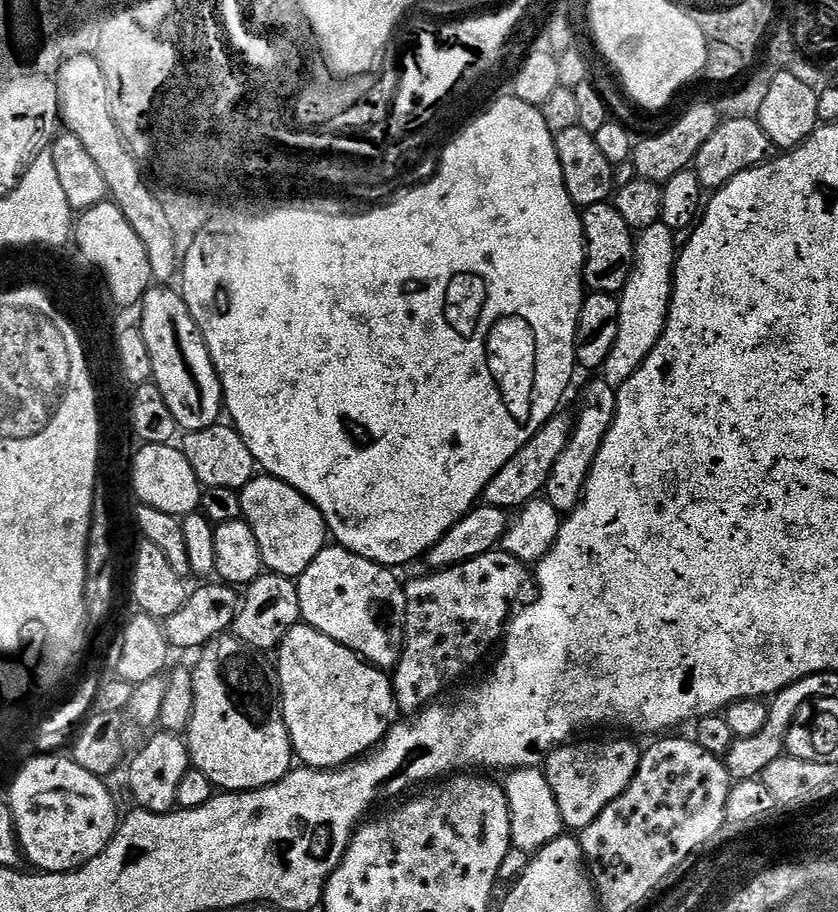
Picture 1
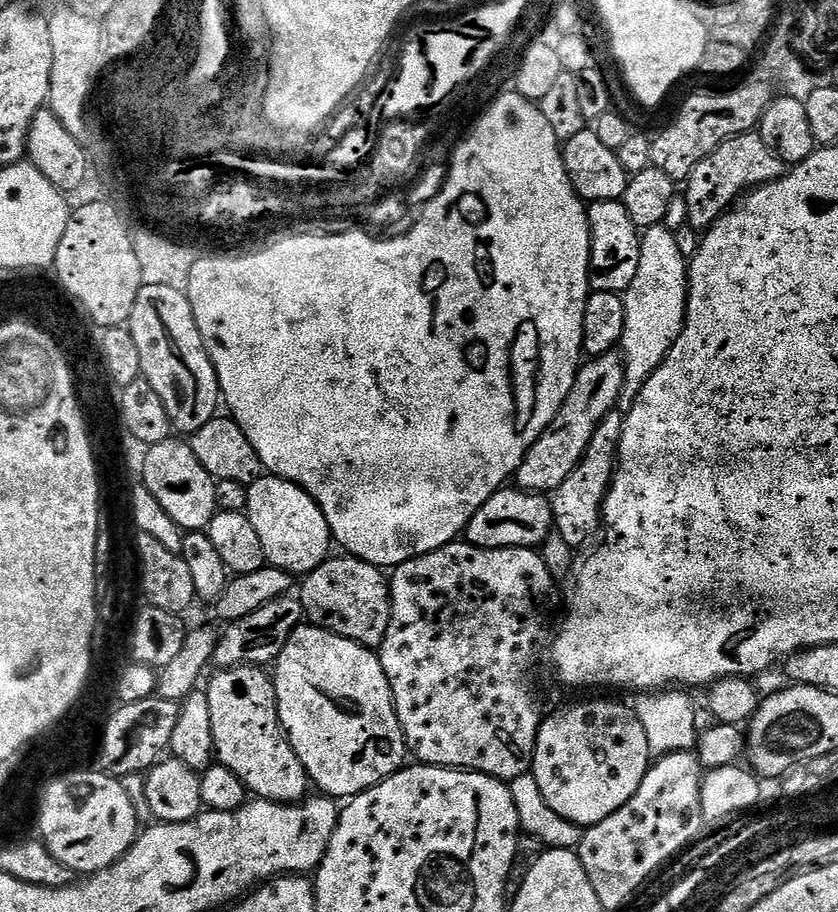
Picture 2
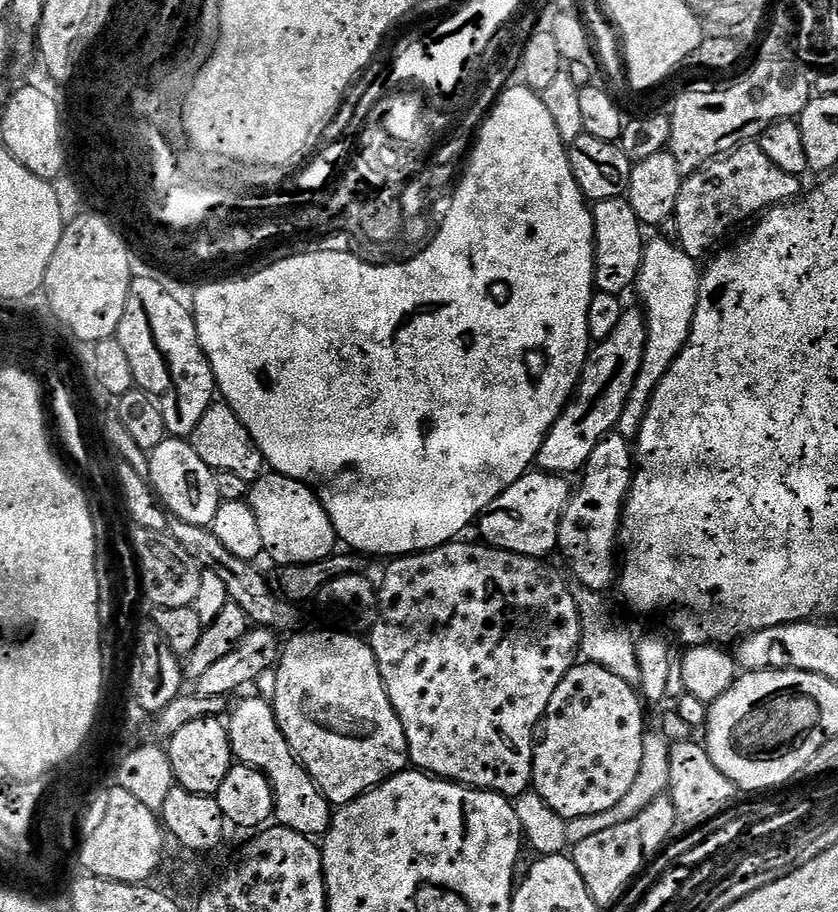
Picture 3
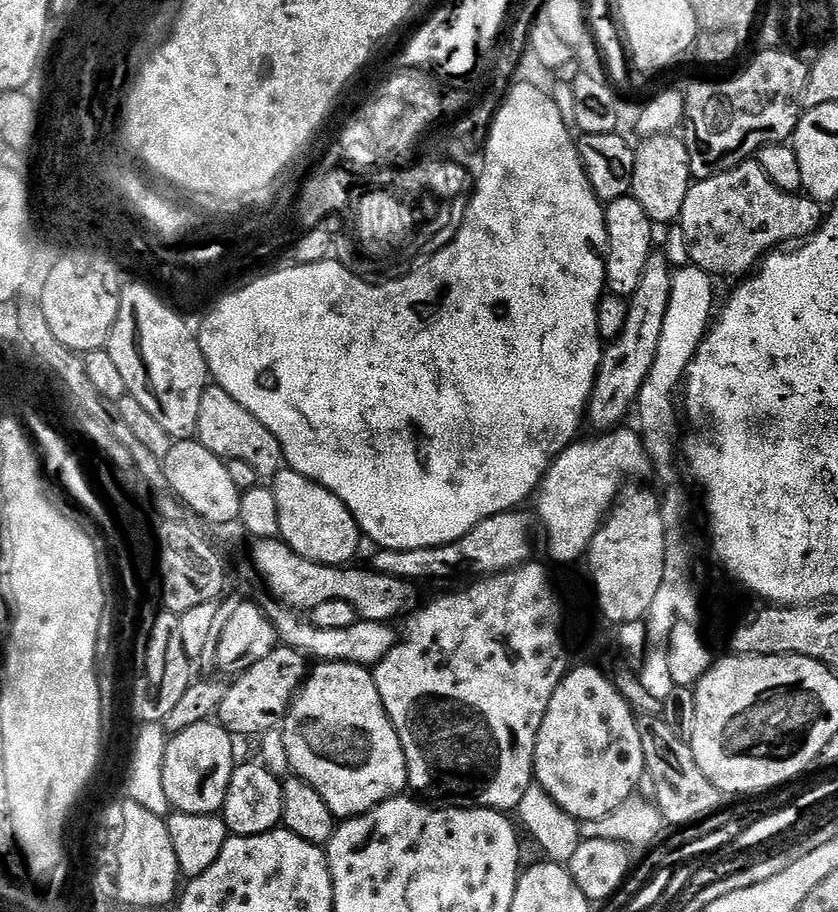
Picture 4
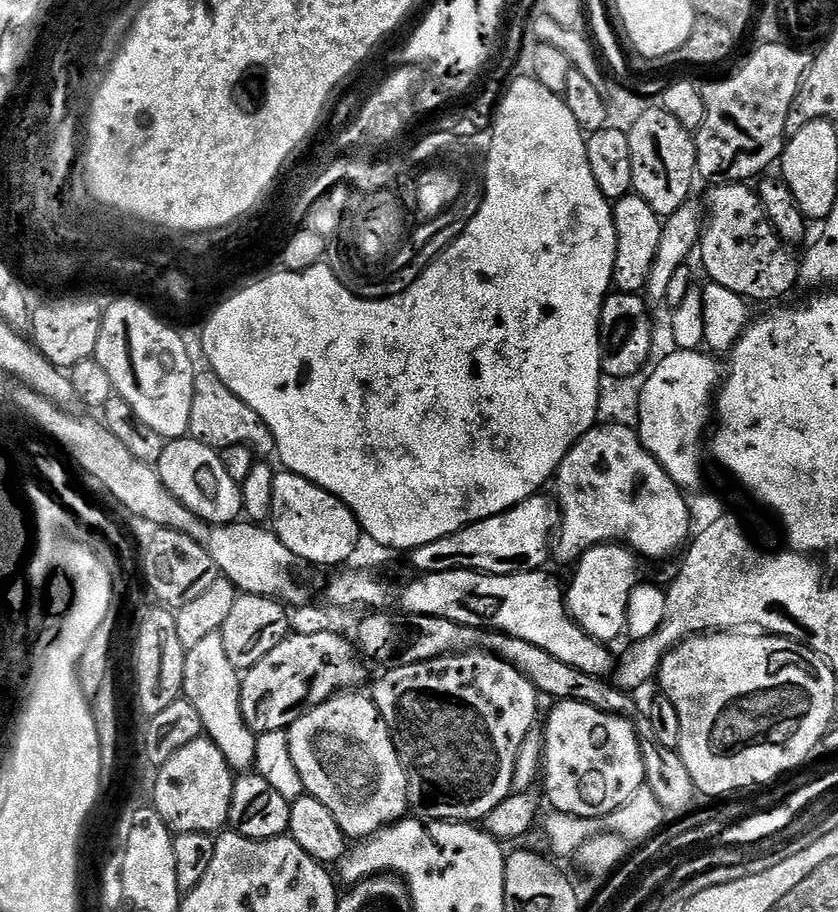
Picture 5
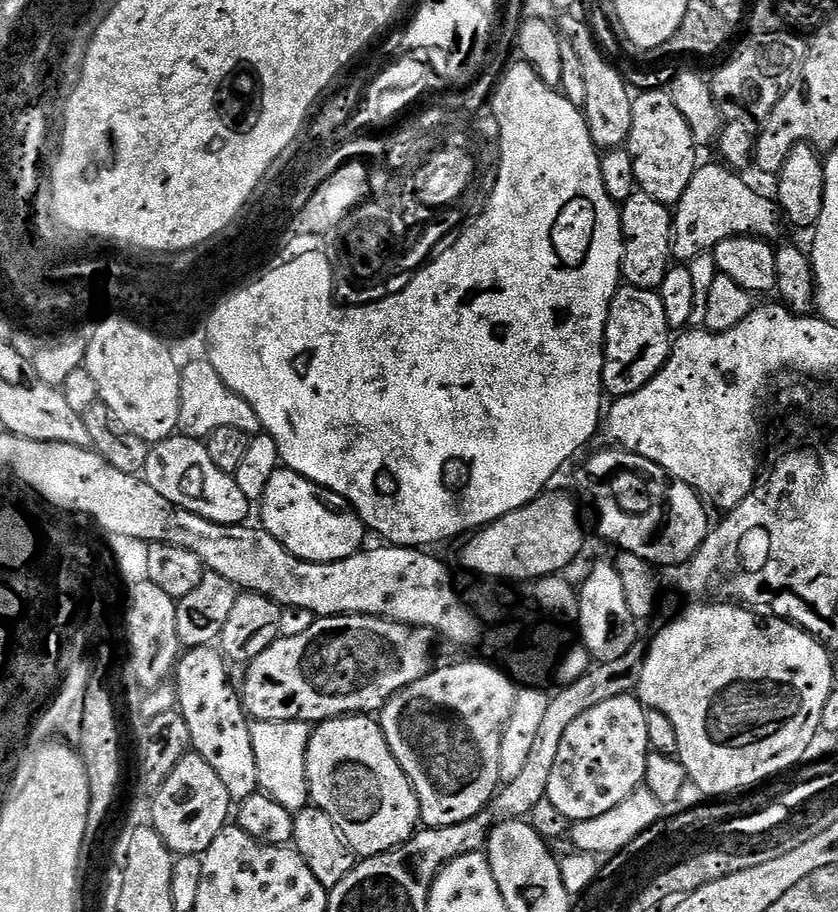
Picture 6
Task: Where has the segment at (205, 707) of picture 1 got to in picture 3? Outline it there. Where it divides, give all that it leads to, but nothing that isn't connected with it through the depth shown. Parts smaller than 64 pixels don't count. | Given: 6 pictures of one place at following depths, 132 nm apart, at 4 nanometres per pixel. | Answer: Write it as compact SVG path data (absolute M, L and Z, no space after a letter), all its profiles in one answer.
M252 696L244 700L227 717L226 727L232 743L233 757L239 763L258 770L272 787L276 799L274 820L279 827L289 828L303 836L322 838L332 824L333 805L320 793L320 787L313 782L312 775L293 754L276 721L276 711L267 699Z

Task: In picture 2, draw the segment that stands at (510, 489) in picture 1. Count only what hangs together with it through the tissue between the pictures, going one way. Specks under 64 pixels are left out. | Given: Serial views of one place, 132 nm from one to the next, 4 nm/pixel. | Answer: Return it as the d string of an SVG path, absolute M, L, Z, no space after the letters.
M613 350L604 356L593 356L576 373L576 381L570 394L562 402L558 414L546 426L546 430L530 446L522 466L514 477L515 487L537 494L552 494L578 466L578 462L586 454L586 446L590 438L594 438L594 430L606 418L606 414L617 411L620 395L624 392L626 369L624 358L619 351Z

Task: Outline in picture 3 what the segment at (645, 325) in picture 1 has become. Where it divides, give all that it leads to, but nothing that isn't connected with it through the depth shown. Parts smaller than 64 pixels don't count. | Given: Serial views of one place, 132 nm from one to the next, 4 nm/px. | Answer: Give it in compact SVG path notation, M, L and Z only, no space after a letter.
M651 239L645 245L642 266L634 285L635 291L640 291L639 303L646 304L644 310L648 322L648 342L644 357L648 359L648 390L651 393L688 344L701 290L702 272L699 263L671 242Z

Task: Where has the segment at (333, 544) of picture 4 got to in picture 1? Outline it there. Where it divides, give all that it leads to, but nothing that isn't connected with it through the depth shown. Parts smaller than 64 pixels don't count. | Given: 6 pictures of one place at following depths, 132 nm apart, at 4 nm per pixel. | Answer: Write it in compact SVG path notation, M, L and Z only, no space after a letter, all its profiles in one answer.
M267 474L257 475L256 479L240 489L239 494L244 511L242 519L250 526L250 530L254 530L254 538L258 538L258 550L262 550L265 569L283 576L299 578L306 570L306 566L310 566L310 562L314 562L314 558L318 558L320 551L326 547L324 515L301 492L294 490L294 486Z

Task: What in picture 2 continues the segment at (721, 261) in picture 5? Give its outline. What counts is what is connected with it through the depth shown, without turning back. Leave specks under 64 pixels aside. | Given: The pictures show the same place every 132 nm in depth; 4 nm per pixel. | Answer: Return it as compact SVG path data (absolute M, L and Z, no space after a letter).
M759 131L731 136L718 150L696 163L686 177L683 198L687 202L689 227L705 231L719 220L746 191L778 180L786 165L766 146Z

